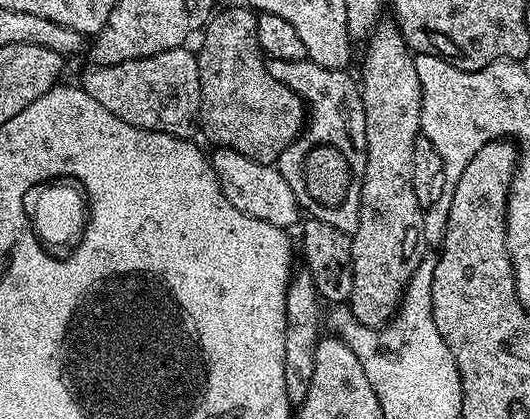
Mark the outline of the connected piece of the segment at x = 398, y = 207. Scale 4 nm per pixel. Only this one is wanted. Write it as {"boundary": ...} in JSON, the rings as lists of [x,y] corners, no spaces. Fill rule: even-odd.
{"boundary":[[[379,24],[369,41],[365,42],[366,54],[362,57],[360,88],[366,120],[366,166],[362,180],[360,223],[350,243],[352,247],[352,295],[348,308],[351,315],[369,329],[377,329],[387,324],[397,313],[408,283],[414,278],[414,273],[424,256],[422,240],[424,210],[416,199],[416,191],[412,187],[412,147],[422,128],[420,123],[422,84],[420,75],[416,75],[415,54],[406,46],[401,29],[397,24],[386,24]]]}

